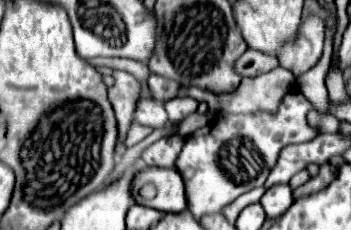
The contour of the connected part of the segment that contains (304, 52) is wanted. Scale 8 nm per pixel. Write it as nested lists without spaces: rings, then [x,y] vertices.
[[[310,16],[300,24],[300,32],[294,44],[284,46],[278,54],[280,66],[290,70],[296,78],[314,68],[322,56],[324,24],[318,16]]]

